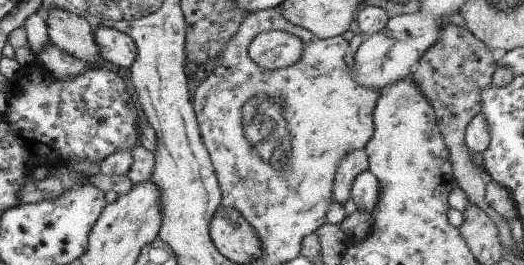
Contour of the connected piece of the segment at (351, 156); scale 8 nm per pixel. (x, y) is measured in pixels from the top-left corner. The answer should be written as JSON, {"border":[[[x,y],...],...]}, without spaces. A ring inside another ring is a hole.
{"border":[[[355,149],[349,151],[337,163],[334,172],[334,181],[331,189],[332,200],[343,205],[345,200],[350,198],[350,188],[352,180],[363,171],[368,170],[368,160],[364,149]]]}

